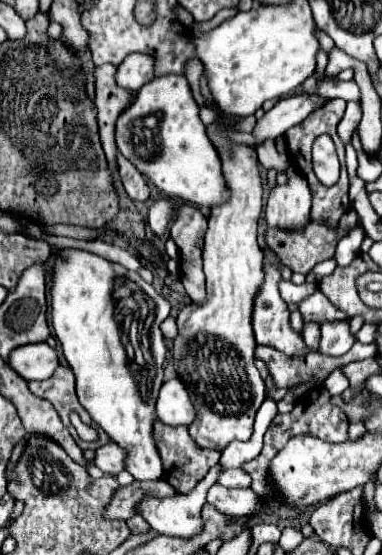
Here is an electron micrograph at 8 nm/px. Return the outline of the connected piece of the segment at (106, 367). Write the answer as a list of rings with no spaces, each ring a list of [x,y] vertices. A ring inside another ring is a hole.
[[[62,250],[60,258],[56,256],[54,262],[54,276],[52,276],[52,326],[56,332],[56,338],[62,344],[64,356],[76,376],[76,394],[80,404],[86,408],[90,418],[110,436],[114,444],[118,444],[124,452],[124,466],[126,470],[136,478],[136,480],[158,480],[164,476],[162,468],[162,458],[156,446],[154,438],[154,420],[156,420],[156,400],[158,400],[158,390],[164,384],[164,360],[168,354],[166,340],[160,332],[160,322],[170,314],[170,304],[166,298],[162,298],[150,284],[146,284],[136,272],[130,272],[122,268],[120,264],[112,264],[102,256],[96,256],[92,252],[84,250]],[[124,280],[134,282],[146,296],[146,334],[144,334],[144,344],[140,346],[140,352],[134,356],[134,362],[128,358],[128,352],[122,344],[122,330],[116,324],[114,316],[118,310],[118,300],[114,298],[114,290],[118,284],[124,284]]]

